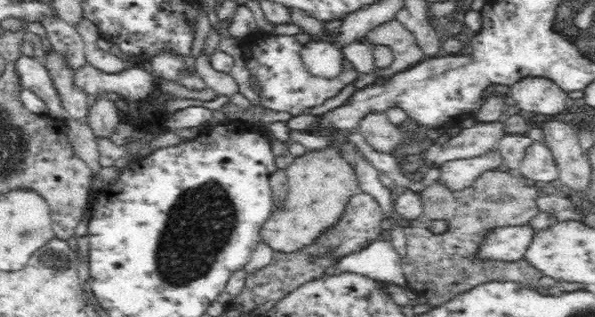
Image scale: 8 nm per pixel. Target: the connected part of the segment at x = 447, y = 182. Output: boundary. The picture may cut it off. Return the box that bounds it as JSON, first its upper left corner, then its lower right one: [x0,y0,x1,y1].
[437,149,503,192]

